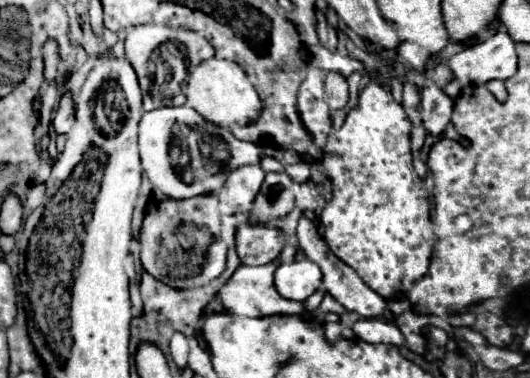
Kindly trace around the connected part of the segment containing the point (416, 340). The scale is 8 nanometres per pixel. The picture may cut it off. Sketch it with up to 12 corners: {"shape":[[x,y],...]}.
{"shape":[[420,333],[404,337],[414,353],[424,353],[426,341]]}

